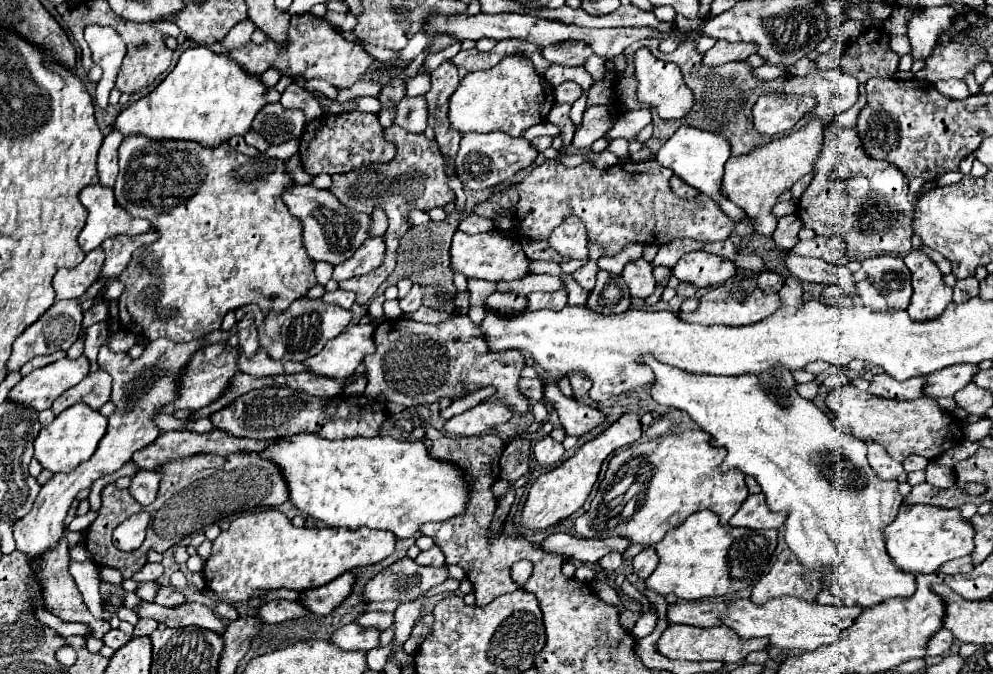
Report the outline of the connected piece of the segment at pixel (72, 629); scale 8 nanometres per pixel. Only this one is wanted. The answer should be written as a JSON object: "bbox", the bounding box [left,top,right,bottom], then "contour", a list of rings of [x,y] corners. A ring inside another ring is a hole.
{"bbox":[35,609,92,639],"contour":[[[43,609],[35,610],[35,617],[46,626],[56,630],[56,632],[63,637],[79,635],[87,639],[88,636],[91,636],[92,634],[90,628],[85,624],[64,622],[60,618]]]}

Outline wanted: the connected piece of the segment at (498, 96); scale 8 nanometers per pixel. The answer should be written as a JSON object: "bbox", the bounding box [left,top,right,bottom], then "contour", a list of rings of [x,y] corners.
{"bbox":[448,52,554,138],"contour":[[[522,52],[504,56],[494,68],[466,74],[456,92],[450,96],[448,120],[458,132],[492,132],[502,130],[514,138],[534,124],[546,120],[554,106],[554,88],[536,74],[534,64],[522,56]]]}

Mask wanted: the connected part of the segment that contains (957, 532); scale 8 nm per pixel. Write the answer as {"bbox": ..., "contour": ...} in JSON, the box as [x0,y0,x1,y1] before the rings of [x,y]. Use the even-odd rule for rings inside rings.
{"bbox":[882,504,974,574],"contour":[[[902,504],[894,522],[882,528],[886,550],[894,564],[902,572],[910,574],[932,574],[944,562],[968,556],[974,548],[972,526],[958,514],[958,510],[946,510],[924,504]]]}

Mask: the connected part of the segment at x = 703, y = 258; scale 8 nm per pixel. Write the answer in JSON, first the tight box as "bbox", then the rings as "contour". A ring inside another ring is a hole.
{"bbox":[672,250,736,288],"contour":[[[694,250],[678,260],[678,264],[672,268],[672,274],[682,282],[704,288],[732,278],[736,274],[736,266],[728,258],[710,254],[706,250]]]}

